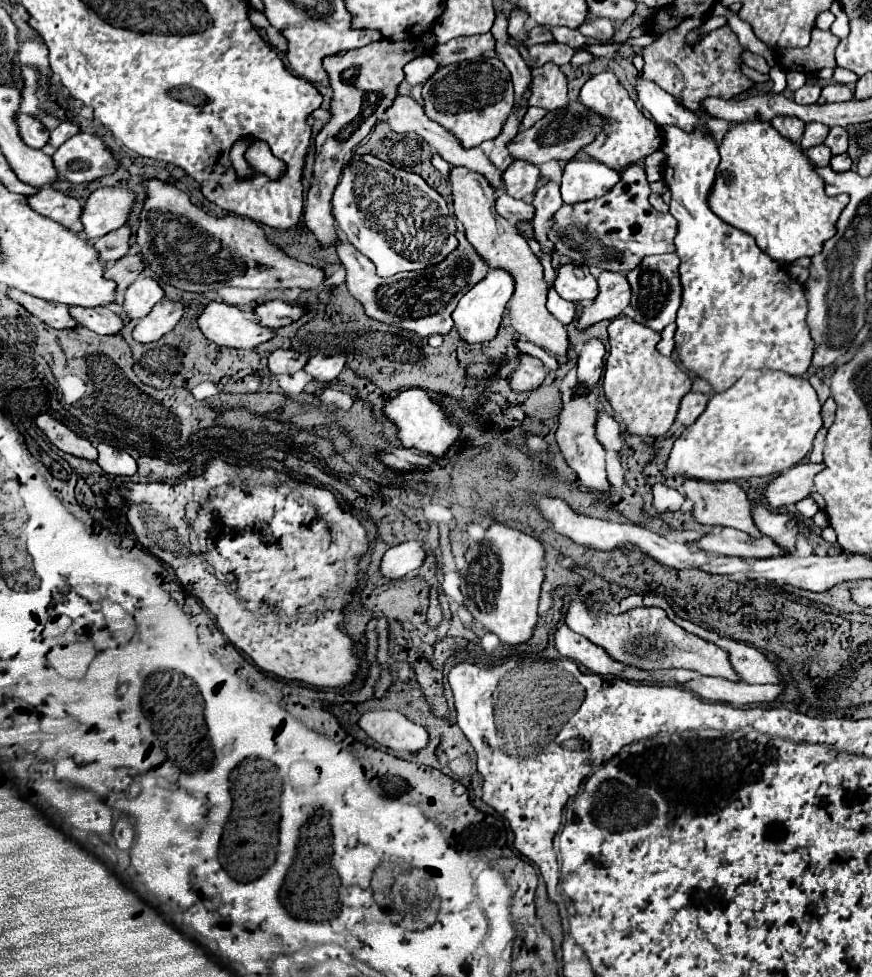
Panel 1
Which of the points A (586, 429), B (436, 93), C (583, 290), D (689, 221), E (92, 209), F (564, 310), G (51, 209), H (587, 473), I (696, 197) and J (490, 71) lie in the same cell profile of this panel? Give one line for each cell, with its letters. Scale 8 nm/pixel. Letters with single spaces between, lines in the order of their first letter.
A H
B J
C
D I
E
F
G

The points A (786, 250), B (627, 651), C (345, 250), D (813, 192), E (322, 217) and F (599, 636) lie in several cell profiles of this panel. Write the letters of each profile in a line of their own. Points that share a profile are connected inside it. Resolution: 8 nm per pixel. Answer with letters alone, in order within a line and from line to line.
A D
B F
C
E

